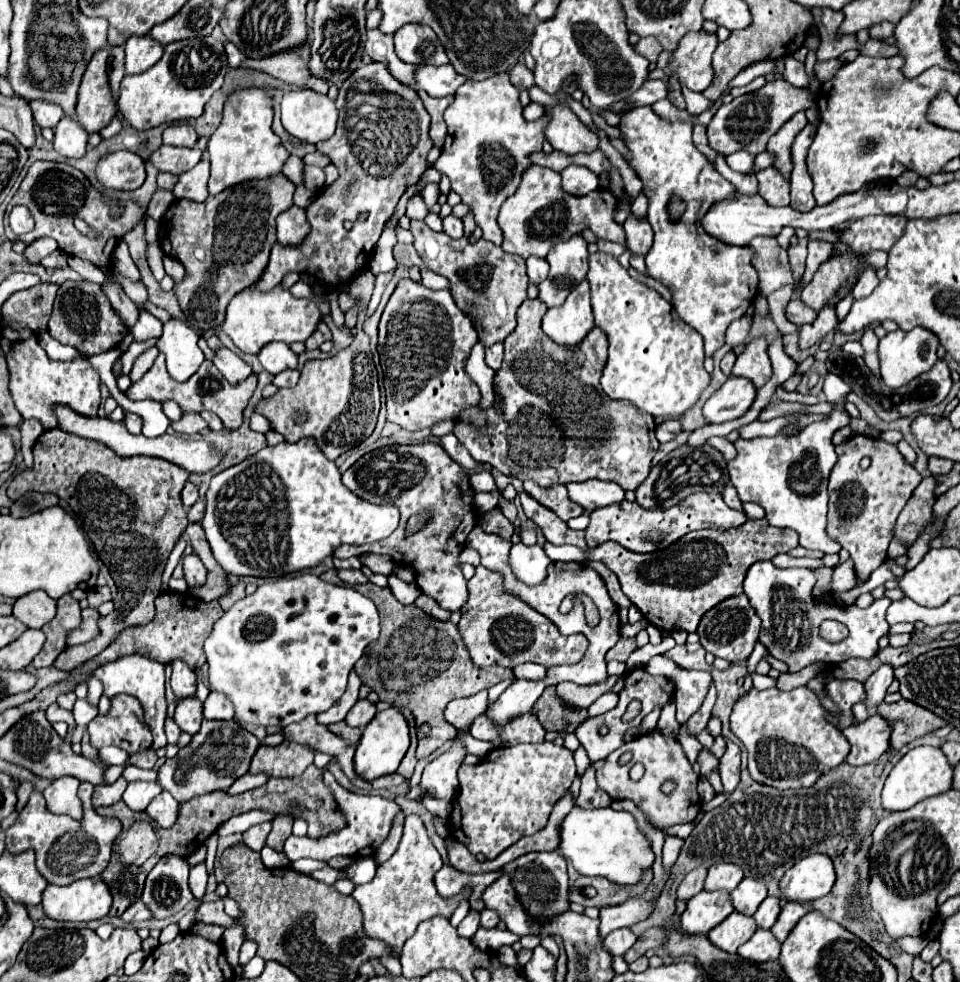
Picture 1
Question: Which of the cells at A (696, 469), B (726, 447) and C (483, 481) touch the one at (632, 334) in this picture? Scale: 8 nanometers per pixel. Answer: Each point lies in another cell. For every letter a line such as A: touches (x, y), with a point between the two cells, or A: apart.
A: apart
B: apart
C: apart

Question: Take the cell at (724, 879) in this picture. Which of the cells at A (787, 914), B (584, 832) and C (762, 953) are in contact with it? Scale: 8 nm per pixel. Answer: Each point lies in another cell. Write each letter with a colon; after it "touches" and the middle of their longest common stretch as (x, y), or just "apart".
A: apart
B: apart
C: apart

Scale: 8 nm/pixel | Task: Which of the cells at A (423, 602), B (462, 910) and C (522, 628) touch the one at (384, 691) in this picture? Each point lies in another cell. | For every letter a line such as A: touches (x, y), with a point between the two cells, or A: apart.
A: touches (429, 614)
B: apart
C: touches (471, 656)

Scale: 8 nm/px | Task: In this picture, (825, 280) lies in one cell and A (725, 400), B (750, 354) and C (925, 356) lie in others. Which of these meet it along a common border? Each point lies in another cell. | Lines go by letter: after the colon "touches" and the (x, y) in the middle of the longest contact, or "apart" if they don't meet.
A: apart
B: apart
C: apart

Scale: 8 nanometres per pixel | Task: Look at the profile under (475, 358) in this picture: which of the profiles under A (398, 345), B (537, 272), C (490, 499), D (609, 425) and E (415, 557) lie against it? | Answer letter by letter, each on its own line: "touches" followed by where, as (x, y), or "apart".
A: touches (470, 377)
B: apart
C: apart
D: touches (492, 383)
E: apart

